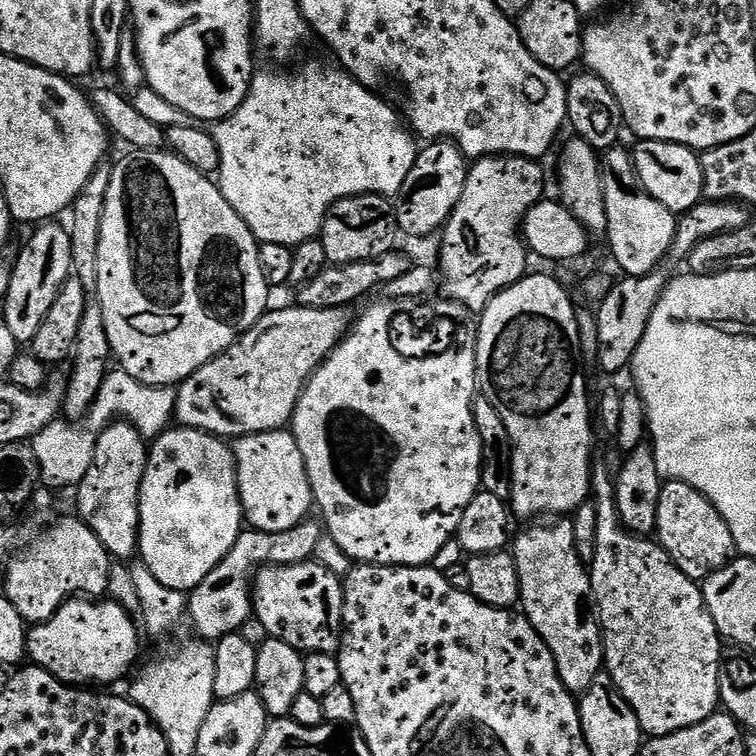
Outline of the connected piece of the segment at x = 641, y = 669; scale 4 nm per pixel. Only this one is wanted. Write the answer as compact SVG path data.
M597 463L592 470L592 491L598 514L598 534L596 535L596 545L594 546L594 558L590 562L590 575L592 577L592 595L594 597L594 608L598 613L598 619L604 634L604 662L607 675L611 676L613 684L617 690L626 698L626 702L634 710L634 714L640 723L641 733L649 737L665 736L674 734L678 730L686 730L706 718L710 718L721 707L720 702L720 682L722 679L722 655L720 656L720 644L722 637L716 628L714 618L710 618L710 610L704 601L704 593L701 585L695 580L691 580L670 558L670 554L659 542L652 538L645 538L640 534L633 534L625 528L620 521L620 515L616 509L616 482L613 473L608 473L608 468L604 464Z

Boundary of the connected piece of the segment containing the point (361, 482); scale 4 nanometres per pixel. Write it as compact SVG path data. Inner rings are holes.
M380 298L377 304L372 304L360 317L355 317L354 323L351 325L350 331L345 335L332 353L324 360L323 364L312 373L311 380L304 387L304 393L300 396L300 401L296 407L296 413L293 414L290 421L290 431L298 442L298 450L302 450L302 458L306 462L306 474L310 478L310 486L312 487L312 498L315 507L320 508L319 515L322 517L323 527L332 535L332 540L352 559L352 562L361 564L390 564L393 566L428 566L431 565L438 550L445 546L448 540L455 537L458 526L462 522L462 510L466 510L466 506L470 506L470 502L476 497L477 492L481 491L480 487L480 467L482 466L482 438L478 434L478 426L474 422L474 414L472 413L472 404L476 401L478 395L478 381L476 378L476 334L478 331L477 317L466 306L456 303L455 300L441 298L437 302L436 308L430 302L421 302L420 300L389 300ZM436 316L436 321L432 324L432 332L424 332L424 328L420 324L415 324L415 320L432 320ZM424 348L425 356L407 356L404 352L420 352Z

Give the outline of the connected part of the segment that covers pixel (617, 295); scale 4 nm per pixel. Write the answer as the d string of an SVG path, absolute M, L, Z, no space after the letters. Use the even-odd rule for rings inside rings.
M657 270L645 276L624 276L612 289L603 293L596 312L596 360L604 372L620 372L631 365L638 346L646 334L646 326L654 314L654 306L668 285L669 273Z

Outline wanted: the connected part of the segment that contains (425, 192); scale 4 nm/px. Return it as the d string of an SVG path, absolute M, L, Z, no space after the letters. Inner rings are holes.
M433 140L425 143L417 151L416 161L402 182L402 190L395 197L396 226L408 236L428 236L431 232L439 233L448 219L452 217L462 190L466 190L469 161L460 153L458 145L451 140Z

